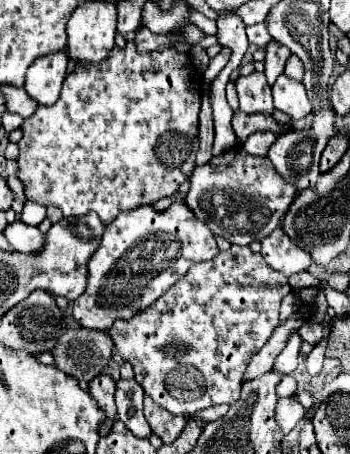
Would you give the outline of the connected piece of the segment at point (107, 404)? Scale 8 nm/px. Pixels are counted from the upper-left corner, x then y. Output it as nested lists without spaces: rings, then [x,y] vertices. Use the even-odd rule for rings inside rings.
[[[100,373],[100,377],[94,377],[88,383],[88,393],[96,399],[98,407],[106,413],[106,421],[102,421],[102,425],[98,425],[98,435],[100,437],[106,437],[106,433],[110,433],[110,429],[114,425],[114,419],[116,419],[114,391],[116,391],[116,383],[106,373]]]

